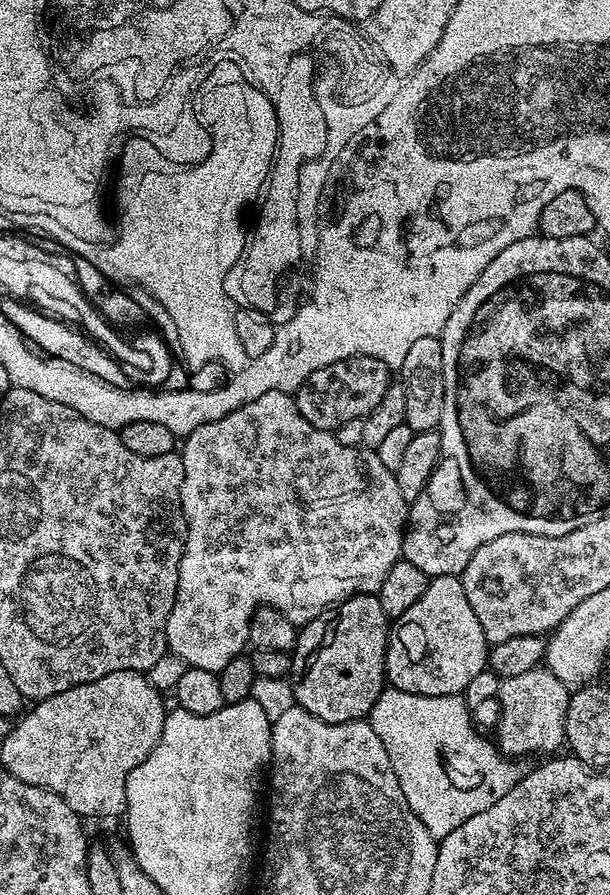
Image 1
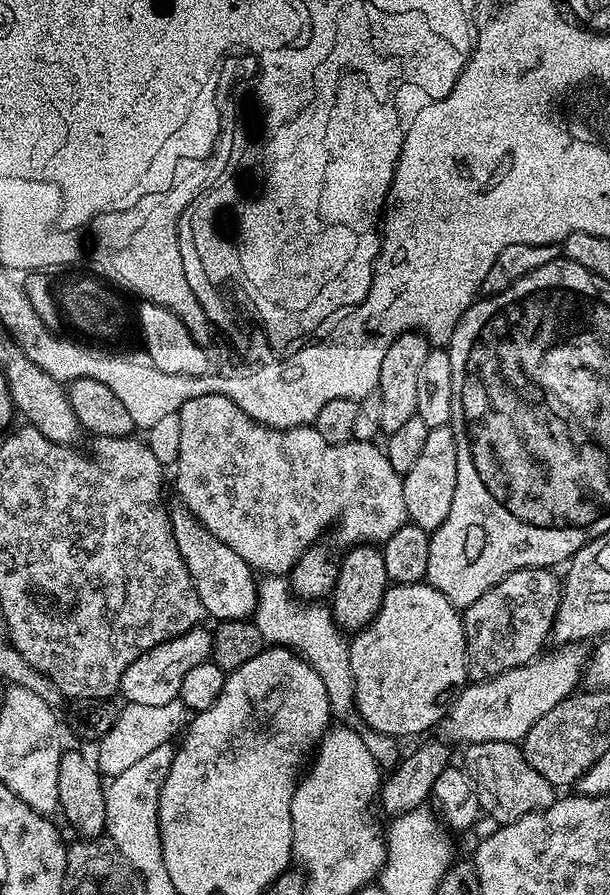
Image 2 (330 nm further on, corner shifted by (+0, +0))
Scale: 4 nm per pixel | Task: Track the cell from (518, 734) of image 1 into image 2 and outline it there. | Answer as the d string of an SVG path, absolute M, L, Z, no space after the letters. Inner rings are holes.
M491 740L481 744L470 744L463 749L463 767L472 777L476 787L481 813L496 820L497 825L509 824L530 812L540 812L558 799L557 789L552 787L530 762L526 762L523 747L510 740Z

